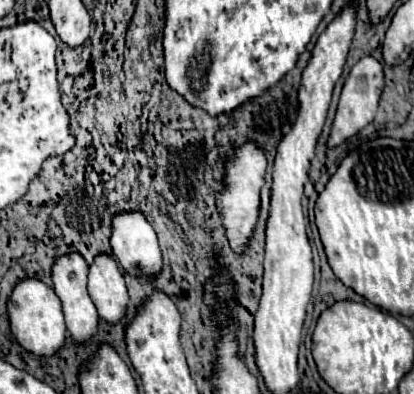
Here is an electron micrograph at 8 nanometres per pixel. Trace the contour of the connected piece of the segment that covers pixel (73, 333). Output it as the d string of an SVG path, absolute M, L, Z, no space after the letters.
M65 255L53 267L55 293L63 303L63 315L65 315L65 323L69 329L69 339L75 345L93 339L97 333L97 327L99 327L97 309L95 309L95 305L87 293L87 271L89 271L89 265L85 263L85 259L81 259L81 255Z

